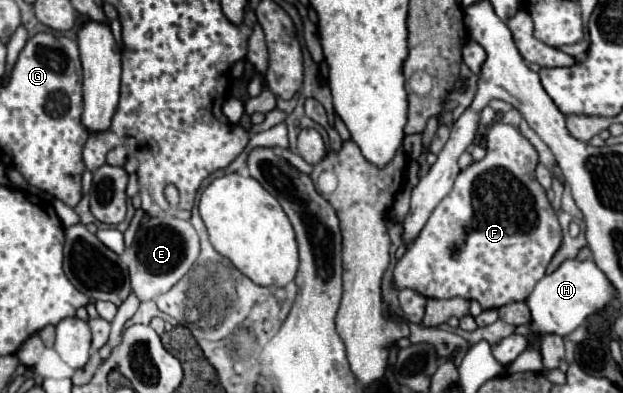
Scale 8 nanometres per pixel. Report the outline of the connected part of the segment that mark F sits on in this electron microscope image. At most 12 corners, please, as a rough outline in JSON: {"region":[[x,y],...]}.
{"region":[[493,123],[393,271],[397,289],[501,307],[561,245],[537,151]]}

